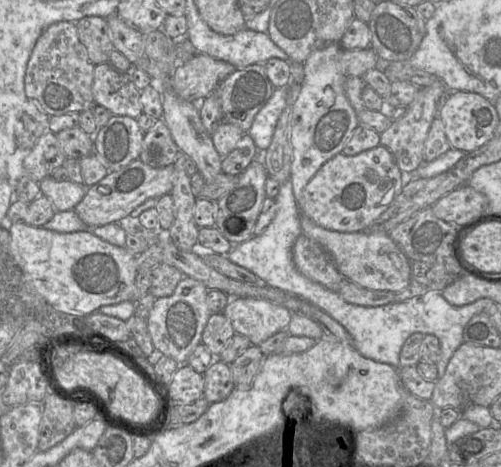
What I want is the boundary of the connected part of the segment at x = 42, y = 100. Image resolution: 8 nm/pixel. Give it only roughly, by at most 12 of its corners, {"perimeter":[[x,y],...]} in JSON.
{"perimeter":[[76,22],[50,25],[25,94],[50,117],[93,109],[95,65]]}

